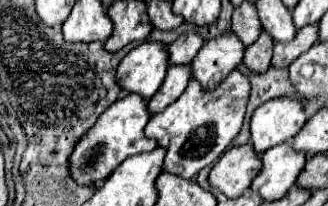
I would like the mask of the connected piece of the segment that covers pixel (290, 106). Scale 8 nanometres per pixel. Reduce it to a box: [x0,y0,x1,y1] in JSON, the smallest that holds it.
[250,98,306,154]

